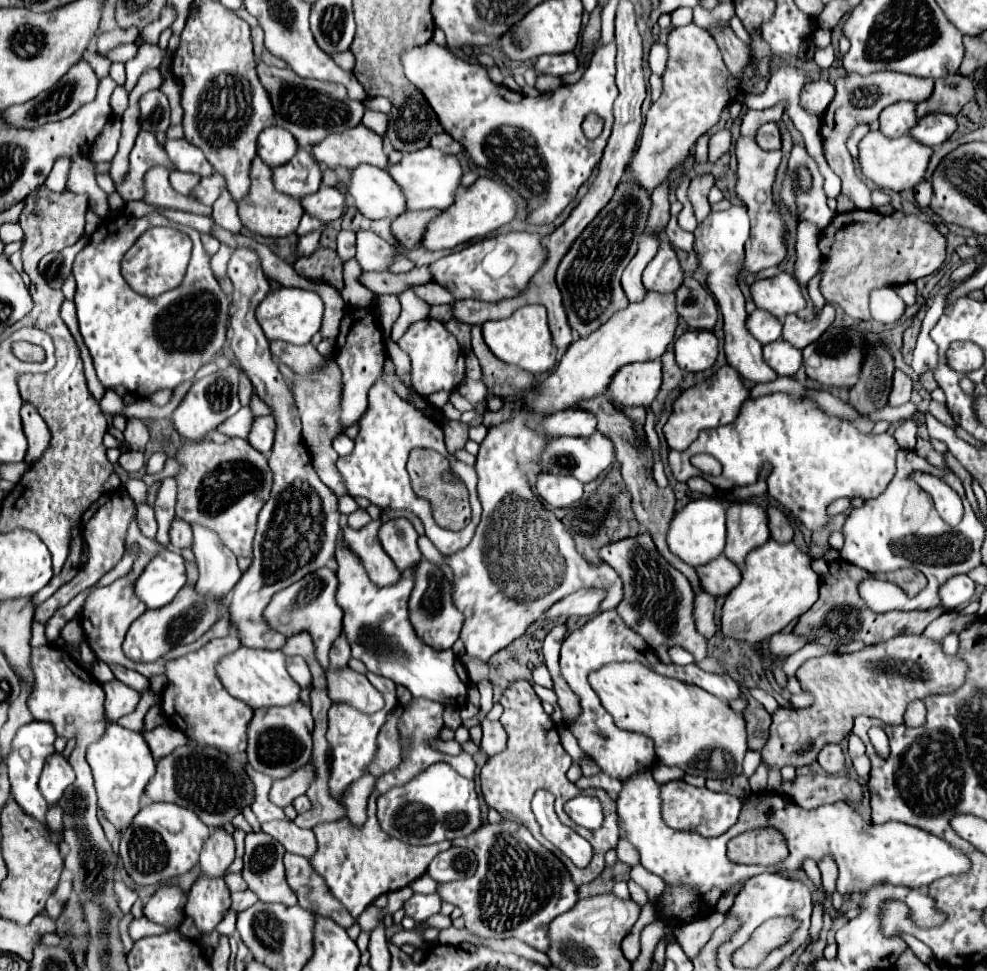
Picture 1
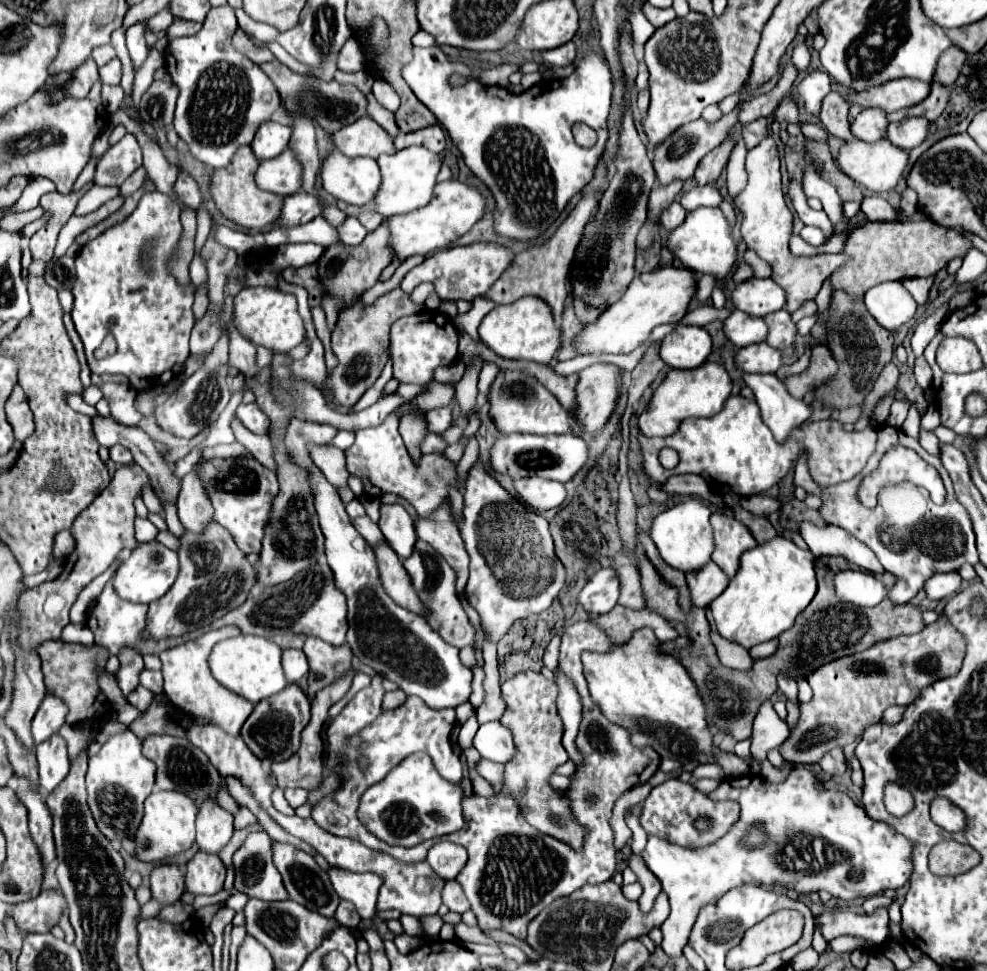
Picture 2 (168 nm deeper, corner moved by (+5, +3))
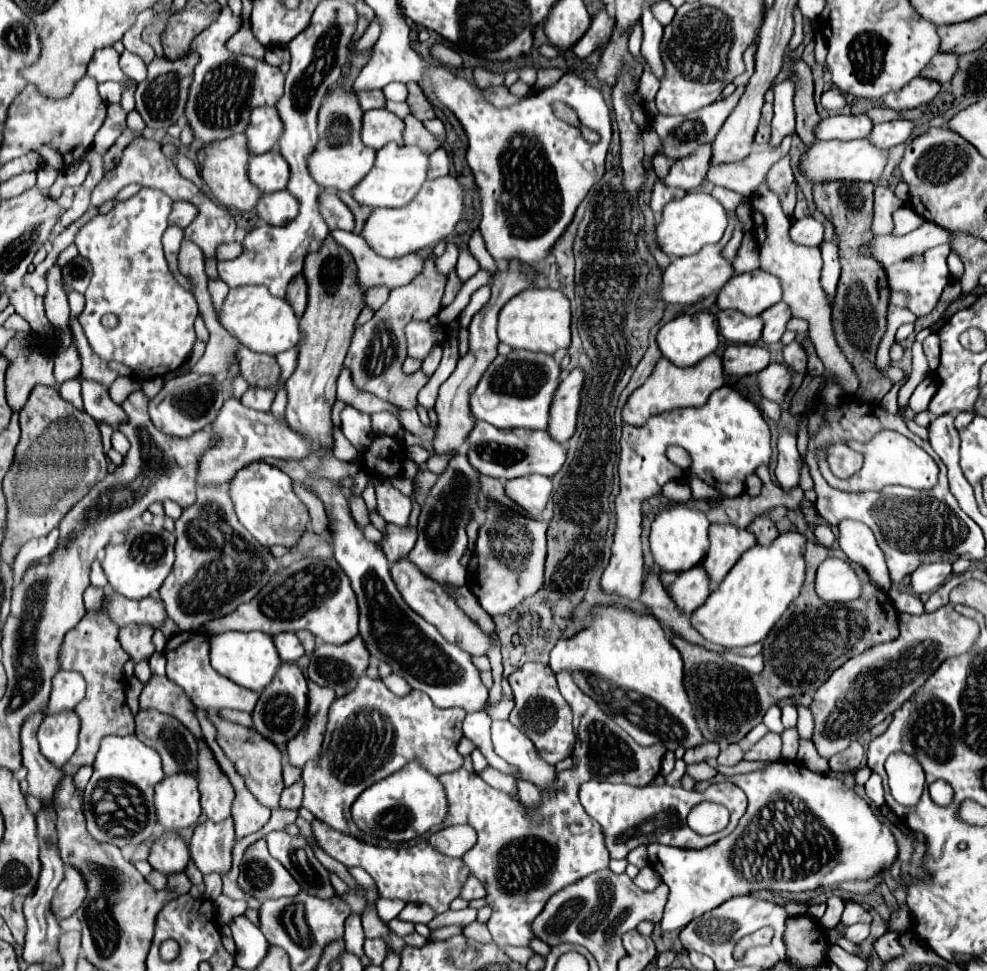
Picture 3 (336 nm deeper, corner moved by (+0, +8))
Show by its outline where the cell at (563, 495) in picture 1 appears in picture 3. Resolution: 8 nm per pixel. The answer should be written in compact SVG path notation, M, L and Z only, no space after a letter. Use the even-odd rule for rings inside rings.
M524 475L510 479L506 483L506 495L530 515L538 515L552 495L552 479L544 475Z

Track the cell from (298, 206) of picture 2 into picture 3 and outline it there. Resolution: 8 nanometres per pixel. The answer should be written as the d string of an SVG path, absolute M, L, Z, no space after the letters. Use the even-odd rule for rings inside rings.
M276 191L264 195L256 207L258 217L268 225L286 225L290 219L298 217L298 199L290 195L290 191Z

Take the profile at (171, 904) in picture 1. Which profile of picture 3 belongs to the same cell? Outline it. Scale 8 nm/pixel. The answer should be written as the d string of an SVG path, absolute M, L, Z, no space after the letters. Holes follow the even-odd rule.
M164 831L158 835L156 843L152 845L148 861L162 875L182 873L182 871L186 871L186 865L190 861L188 845L182 841L180 835L176 835L176 833L170 835L170 831Z

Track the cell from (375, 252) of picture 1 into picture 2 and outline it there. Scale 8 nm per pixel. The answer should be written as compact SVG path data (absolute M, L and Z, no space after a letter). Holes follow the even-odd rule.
M347 216L347 218L345 218L345 222L337 228L337 232L339 232L339 236L341 236L343 244L351 244L351 246L359 244L359 242L367 236L365 228L361 228L359 220L357 220L357 218L353 218L353 216Z

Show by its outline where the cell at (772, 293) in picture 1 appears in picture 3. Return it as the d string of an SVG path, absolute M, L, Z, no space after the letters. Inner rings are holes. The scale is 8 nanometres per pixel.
M762 269L732 277L716 299L720 309L738 309L744 315L760 315L764 309L780 301L782 285L778 277Z

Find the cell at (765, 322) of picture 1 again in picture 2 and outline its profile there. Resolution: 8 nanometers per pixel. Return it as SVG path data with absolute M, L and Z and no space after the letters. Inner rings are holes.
M733 310L723 322L723 332L733 342L735 348L745 348L749 344L765 340L767 324L763 318L749 316L741 310Z

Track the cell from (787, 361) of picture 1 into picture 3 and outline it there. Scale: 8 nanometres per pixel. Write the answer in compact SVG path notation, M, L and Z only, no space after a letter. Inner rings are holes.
M730 345L722 355L722 363L730 375L760 373L770 365L770 351L760 345Z

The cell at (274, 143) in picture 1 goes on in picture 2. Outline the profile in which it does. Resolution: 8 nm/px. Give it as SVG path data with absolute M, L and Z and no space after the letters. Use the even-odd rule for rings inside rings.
M263 122L251 142L253 154L257 160L269 160L279 156L291 138L291 128L277 124L277 122Z

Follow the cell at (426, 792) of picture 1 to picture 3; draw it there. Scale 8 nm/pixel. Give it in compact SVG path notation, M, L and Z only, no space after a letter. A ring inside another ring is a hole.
M418 759L406 763L402 771L370 785L352 805L354 823L368 835L384 837L388 841L412 841L432 827L446 821L448 799L442 783Z

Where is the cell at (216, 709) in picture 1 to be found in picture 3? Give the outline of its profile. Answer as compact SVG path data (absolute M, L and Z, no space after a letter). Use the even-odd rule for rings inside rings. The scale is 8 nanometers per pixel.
M188 631L188 633L174 635L172 639L168 639L166 649L164 649L164 655L168 659L166 677L170 681L174 681L176 685L180 685L198 709L206 709L206 711L214 713L214 711L228 707L228 709L252 713L256 707L256 701L258 701L258 693L244 689L244 687L236 685L234 681L222 677L218 671L214 671L210 665L210 659L208 659L208 651L210 651L210 635L206 635L206 633Z

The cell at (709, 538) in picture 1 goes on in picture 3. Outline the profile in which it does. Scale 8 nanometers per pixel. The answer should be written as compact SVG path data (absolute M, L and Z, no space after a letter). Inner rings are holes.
M674 505L668 509L662 509L650 531L650 549L660 565L662 571L688 571L690 567L696 567L702 563L708 551L708 527L710 521L700 509L690 509L686 505Z

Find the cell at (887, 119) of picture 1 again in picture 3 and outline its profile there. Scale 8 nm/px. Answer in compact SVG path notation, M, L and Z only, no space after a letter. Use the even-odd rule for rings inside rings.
M866 113L858 115L834 115L826 117L820 121L816 129L816 137L826 141L826 139L842 139L842 141L852 141L852 139L864 139L870 135L874 123Z

